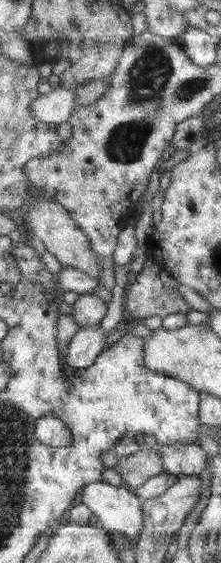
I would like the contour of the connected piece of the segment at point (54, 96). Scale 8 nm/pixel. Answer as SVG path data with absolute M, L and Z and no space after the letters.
M62 85L49 93L41 94L37 100L30 103L30 106L37 120L47 124L69 122L78 108L74 90L64 88Z

